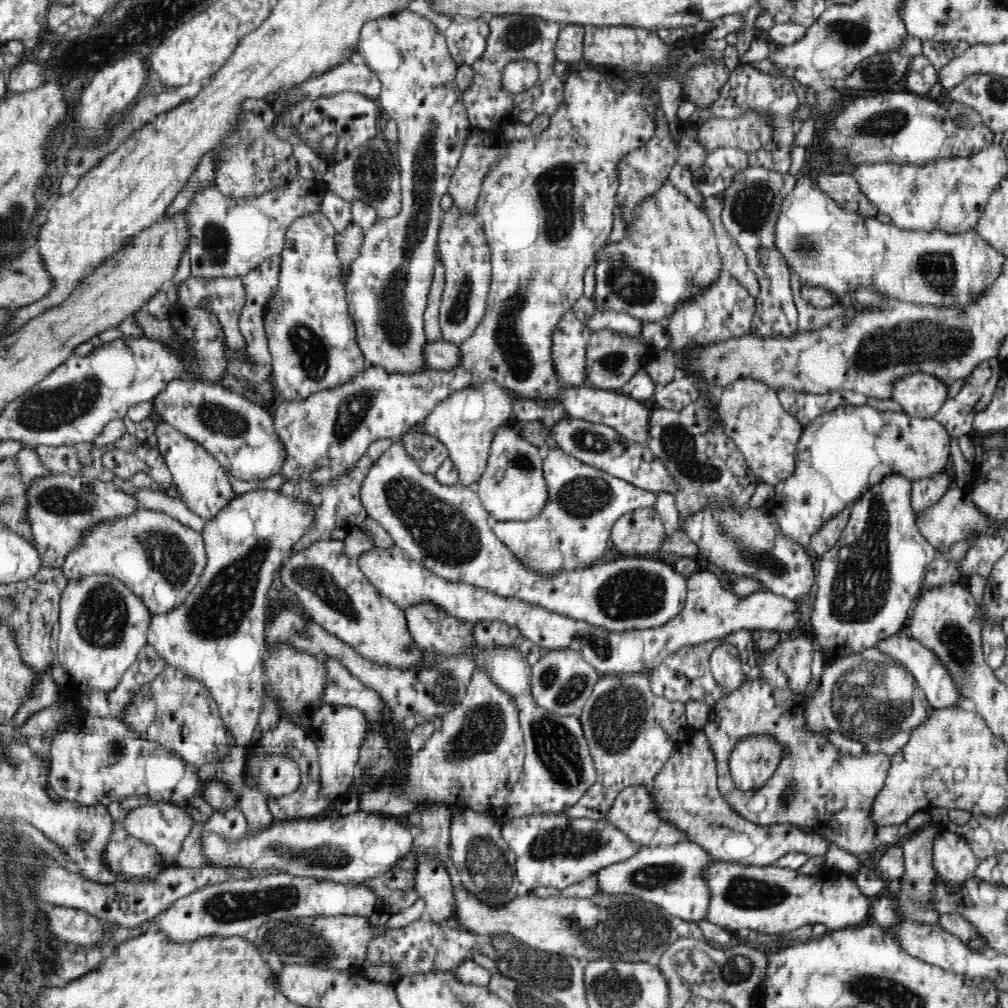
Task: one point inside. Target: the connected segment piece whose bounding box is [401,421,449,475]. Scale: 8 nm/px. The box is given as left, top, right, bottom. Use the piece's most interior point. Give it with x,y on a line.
429,452

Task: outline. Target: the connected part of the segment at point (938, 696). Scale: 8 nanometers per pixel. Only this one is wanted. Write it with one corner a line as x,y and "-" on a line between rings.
896,634
885,638
878,642
876,649
891,656
895,661
898,661
905,666
907,672
912,674
918,686
925,693
925,698
930,703
933,709
941,709
942,707
964,706
966,702
962,697
958,697
955,688
955,682
951,680
951,674
947,672
947,668
938,660
926,646
917,642
909,634

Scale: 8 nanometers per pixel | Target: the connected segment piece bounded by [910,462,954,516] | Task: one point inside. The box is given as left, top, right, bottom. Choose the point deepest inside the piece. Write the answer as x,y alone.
926,492

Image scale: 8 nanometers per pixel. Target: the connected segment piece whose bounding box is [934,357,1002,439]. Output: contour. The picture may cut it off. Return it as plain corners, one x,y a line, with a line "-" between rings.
997,357
978,364
960,392
942,404
934,418
941,422
950,436
958,439
973,431
972,420
994,398
1001,372
1001,361

